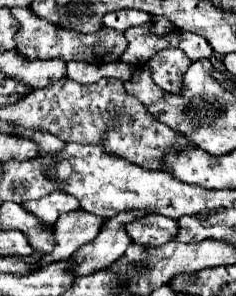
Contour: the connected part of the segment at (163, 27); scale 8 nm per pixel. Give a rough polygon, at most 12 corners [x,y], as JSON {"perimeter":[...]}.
{"perimeter":[[155,17],[151,33],[163,37],[173,31],[165,17]]}

